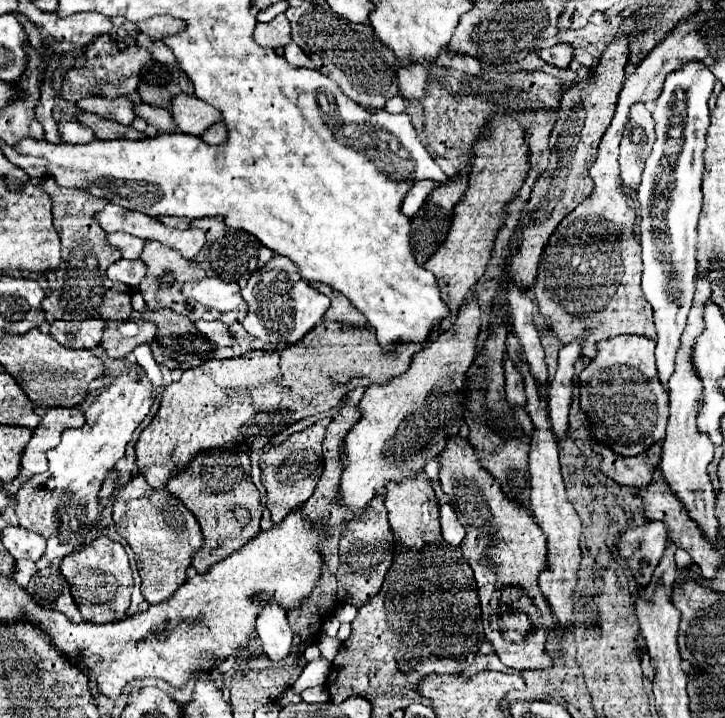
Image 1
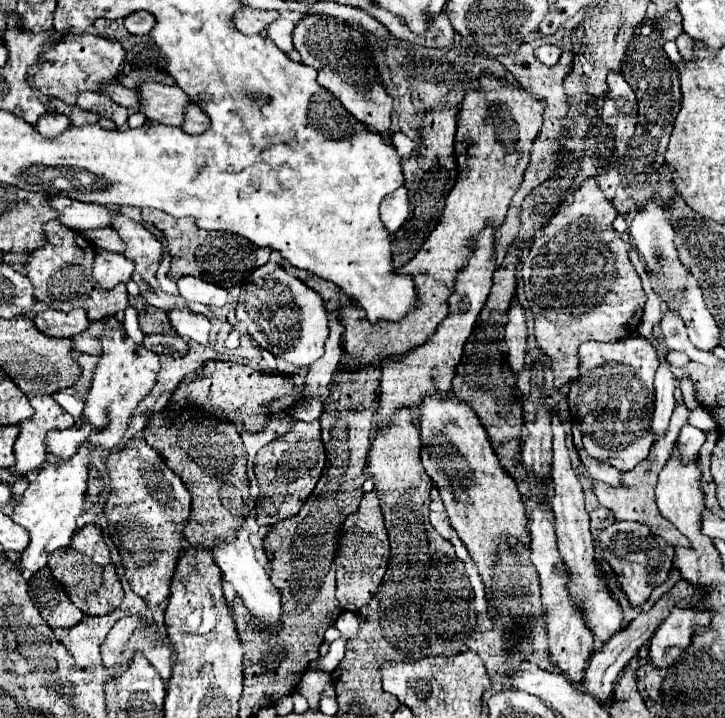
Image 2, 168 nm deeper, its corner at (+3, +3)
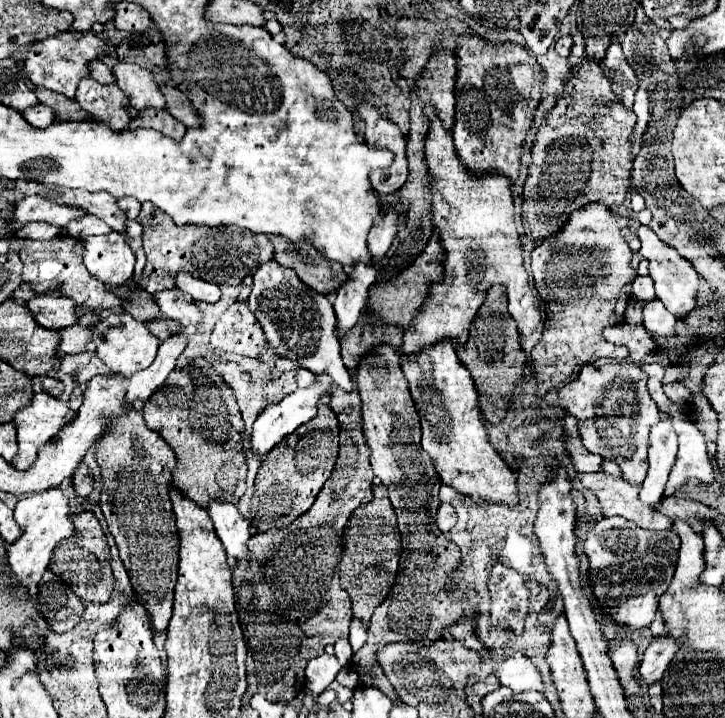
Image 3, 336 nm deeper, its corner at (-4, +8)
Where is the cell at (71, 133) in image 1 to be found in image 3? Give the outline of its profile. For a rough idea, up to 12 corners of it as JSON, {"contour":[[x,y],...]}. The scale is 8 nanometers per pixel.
{"contour":[[45,104],[25,110],[23,118],[37,128],[55,124],[55,112]]}

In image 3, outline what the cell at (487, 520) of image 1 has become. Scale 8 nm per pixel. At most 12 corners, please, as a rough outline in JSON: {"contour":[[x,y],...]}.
{"contour":[[445,340],[401,368],[443,484],[515,508],[477,388]]}

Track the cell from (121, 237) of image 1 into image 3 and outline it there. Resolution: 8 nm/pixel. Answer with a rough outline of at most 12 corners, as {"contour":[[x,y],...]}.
{"contour":[[97,216],[61,228],[75,238],[109,234],[111,228]]}

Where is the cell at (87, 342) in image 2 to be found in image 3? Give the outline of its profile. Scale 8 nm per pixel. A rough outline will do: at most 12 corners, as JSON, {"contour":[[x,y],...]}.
{"contour":[[95,324],[61,330],[59,352],[85,352]]}

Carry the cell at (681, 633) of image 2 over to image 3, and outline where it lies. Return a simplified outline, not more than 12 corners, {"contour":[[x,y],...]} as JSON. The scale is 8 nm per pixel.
{"contour":[[657,636],[643,654],[639,676],[661,680],[679,640]]}

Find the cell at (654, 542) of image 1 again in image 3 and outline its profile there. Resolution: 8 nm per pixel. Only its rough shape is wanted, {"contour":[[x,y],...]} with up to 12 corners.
{"contour":[[621,516],[587,534],[589,582],[615,622],[649,626],[679,536]]}

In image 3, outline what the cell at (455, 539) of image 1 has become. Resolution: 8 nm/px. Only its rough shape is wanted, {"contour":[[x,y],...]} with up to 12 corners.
{"contour":[[441,504],[437,522],[443,532],[449,532],[457,514],[451,504]]}

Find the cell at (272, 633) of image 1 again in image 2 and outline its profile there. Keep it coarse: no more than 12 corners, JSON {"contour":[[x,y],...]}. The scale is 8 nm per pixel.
{"contour":[[248,531],[212,547],[254,617],[280,627],[280,595]]}

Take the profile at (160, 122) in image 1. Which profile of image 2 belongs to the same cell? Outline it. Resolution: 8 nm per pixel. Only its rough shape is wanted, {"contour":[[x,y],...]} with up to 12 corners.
{"contour":[[104,85],[112,101],[138,111],[138,95],[128,87]]}

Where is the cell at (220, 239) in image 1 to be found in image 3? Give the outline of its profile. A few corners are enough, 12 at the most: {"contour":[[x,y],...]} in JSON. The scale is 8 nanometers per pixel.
{"contour":[[141,206],[147,264],[139,286],[175,288],[183,270],[239,282],[273,244],[235,226],[179,226]]}

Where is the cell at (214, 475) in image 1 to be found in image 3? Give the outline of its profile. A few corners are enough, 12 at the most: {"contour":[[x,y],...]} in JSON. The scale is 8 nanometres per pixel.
{"contour":[[203,358],[173,370],[143,418],[205,510],[247,488],[245,424]]}

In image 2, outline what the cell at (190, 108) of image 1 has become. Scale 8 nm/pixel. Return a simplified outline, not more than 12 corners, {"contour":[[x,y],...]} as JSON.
{"contour":[[140,85],[140,111],[172,127],[182,125],[190,99],[178,85]]}

